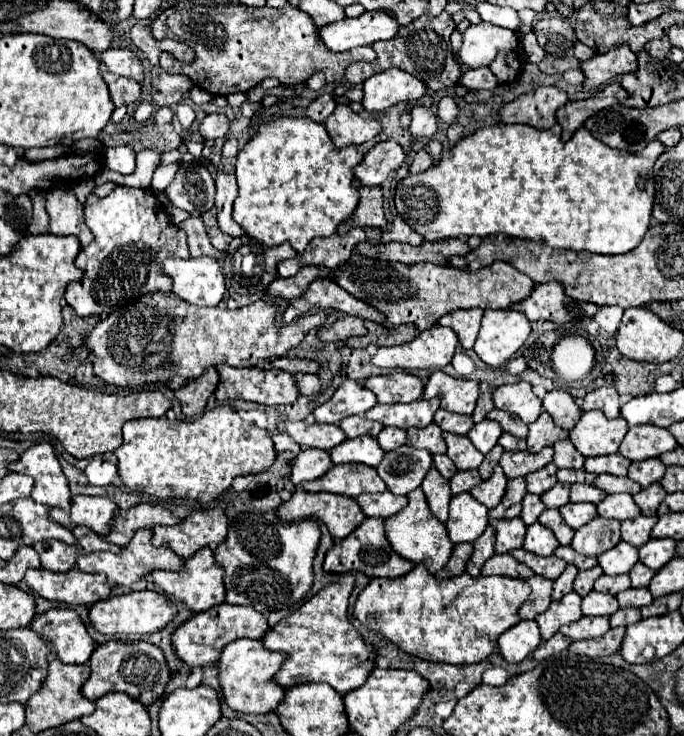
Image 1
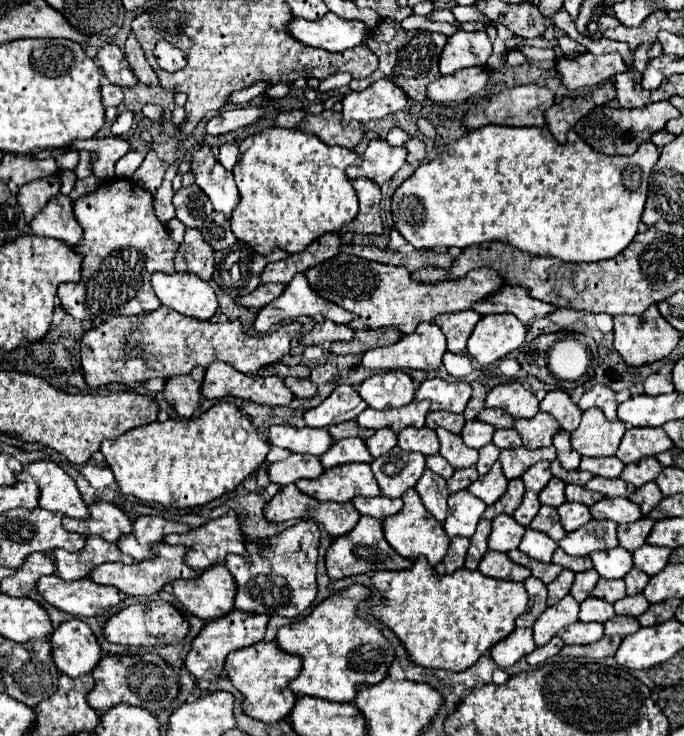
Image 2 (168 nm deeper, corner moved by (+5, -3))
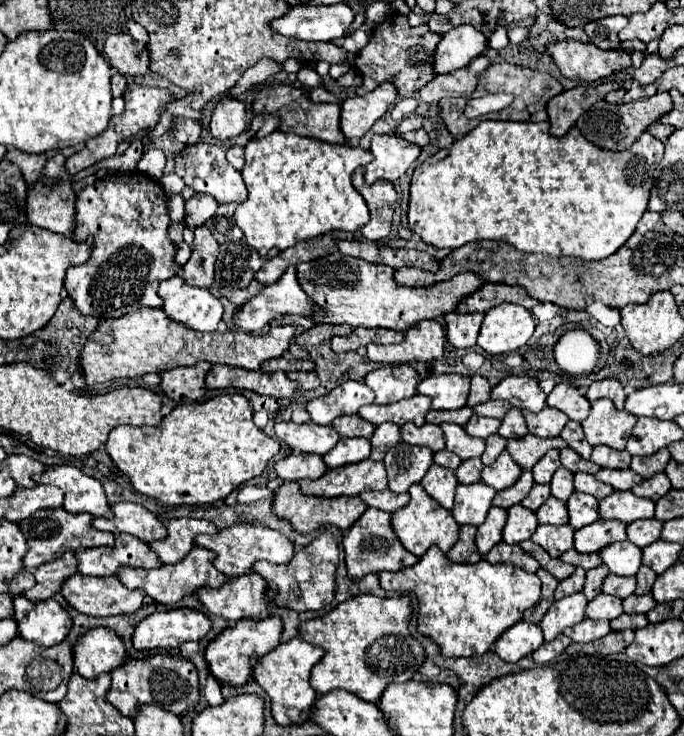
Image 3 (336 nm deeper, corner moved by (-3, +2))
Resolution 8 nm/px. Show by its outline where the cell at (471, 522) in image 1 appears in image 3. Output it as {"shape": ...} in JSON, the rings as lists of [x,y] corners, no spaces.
{"shape":[[[485,483],[457,485],[455,507],[451,513],[459,525],[479,527],[487,517],[493,497],[495,497],[495,489],[487,487]]]}

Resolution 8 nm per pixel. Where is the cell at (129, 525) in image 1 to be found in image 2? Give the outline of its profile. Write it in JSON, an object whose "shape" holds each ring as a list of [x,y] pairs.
{"shape":[[[141,516],[133,522],[133,534],[123,536],[117,546],[121,548],[121,552],[133,556],[135,560],[149,560],[155,558],[155,554],[151,552],[151,546],[157,542],[163,542],[163,538],[167,534],[185,534],[191,530],[189,524],[181,524],[181,522],[173,522],[173,520],[165,520],[161,516]]]}

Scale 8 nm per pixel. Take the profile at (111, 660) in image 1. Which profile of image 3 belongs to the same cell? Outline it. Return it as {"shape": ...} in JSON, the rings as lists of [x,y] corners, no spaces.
{"shape":[[[149,655],[143,659],[127,659],[121,667],[115,667],[111,671],[111,691],[105,695],[105,699],[119,709],[123,715],[133,717],[137,707],[143,703],[153,703],[165,711],[171,711],[175,715],[181,715],[199,701],[199,681],[197,681],[197,669],[189,659],[171,657],[171,655]]]}

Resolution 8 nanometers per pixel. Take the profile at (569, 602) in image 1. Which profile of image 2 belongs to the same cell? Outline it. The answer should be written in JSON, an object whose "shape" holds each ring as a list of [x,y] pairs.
{"shape":[[[569,594],[561,602],[549,606],[539,620],[533,624],[533,636],[535,644],[543,646],[547,644],[561,628],[573,624],[579,620],[579,602]]]}

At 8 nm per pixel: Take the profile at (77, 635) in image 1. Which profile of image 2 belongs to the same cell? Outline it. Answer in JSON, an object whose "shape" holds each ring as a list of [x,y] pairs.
{"shape":[[[79,618],[63,622],[49,640],[57,668],[69,678],[89,674],[103,656],[95,634]]]}

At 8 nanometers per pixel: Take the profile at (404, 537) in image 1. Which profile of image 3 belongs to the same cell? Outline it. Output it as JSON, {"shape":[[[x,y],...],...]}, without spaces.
{"shape":[[[419,483],[409,487],[409,495],[411,495],[411,501],[403,509],[395,511],[391,517],[393,531],[397,533],[399,541],[417,557],[421,557],[431,545],[437,545],[443,553],[447,553],[459,539],[459,525],[455,523],[451,511],[447,511],[435,499],[431,499]]]}

